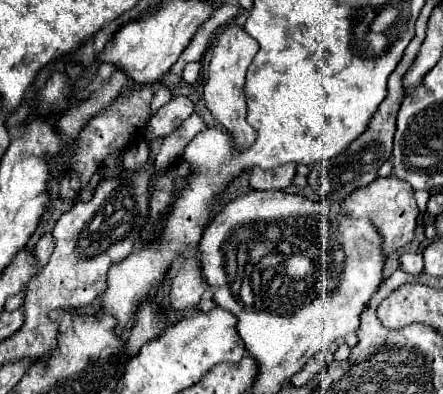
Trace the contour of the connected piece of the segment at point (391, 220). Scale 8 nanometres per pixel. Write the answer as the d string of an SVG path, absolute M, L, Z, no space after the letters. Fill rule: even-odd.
M390 174L386 178L378 176L368 186L364 186L360 190L354 190L342 202L340 208L342 208L342 214L350 216L350 218L372 218L374 226L382 232L386 256L390 252L394 252L396 248L406 246L414 236L416 218L418 218L418 206L416 206L416 200L414 200L414 190L412 190L412 186L408 186L408 182L396 178L394 174Z

